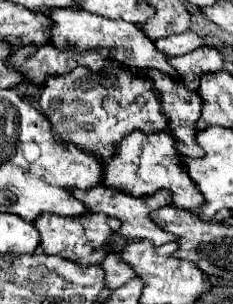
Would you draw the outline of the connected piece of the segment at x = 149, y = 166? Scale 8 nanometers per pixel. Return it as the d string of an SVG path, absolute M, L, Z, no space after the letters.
M136 132L124 142L120 142L120 154L116 158L104 162L104 186L120 188L132 196L150 196L156 190L170 190L174 198L174 206L196 210L206 204L202 192L196 188L196 182L188 176L184 166L184 156L176 150L176 138L168 132L160 134L142 134Z

